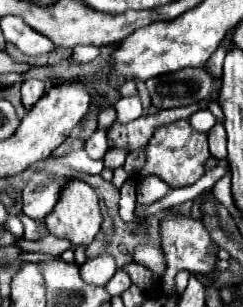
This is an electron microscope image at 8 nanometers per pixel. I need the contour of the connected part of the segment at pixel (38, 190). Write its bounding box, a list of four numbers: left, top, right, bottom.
[23,150,103,222]

